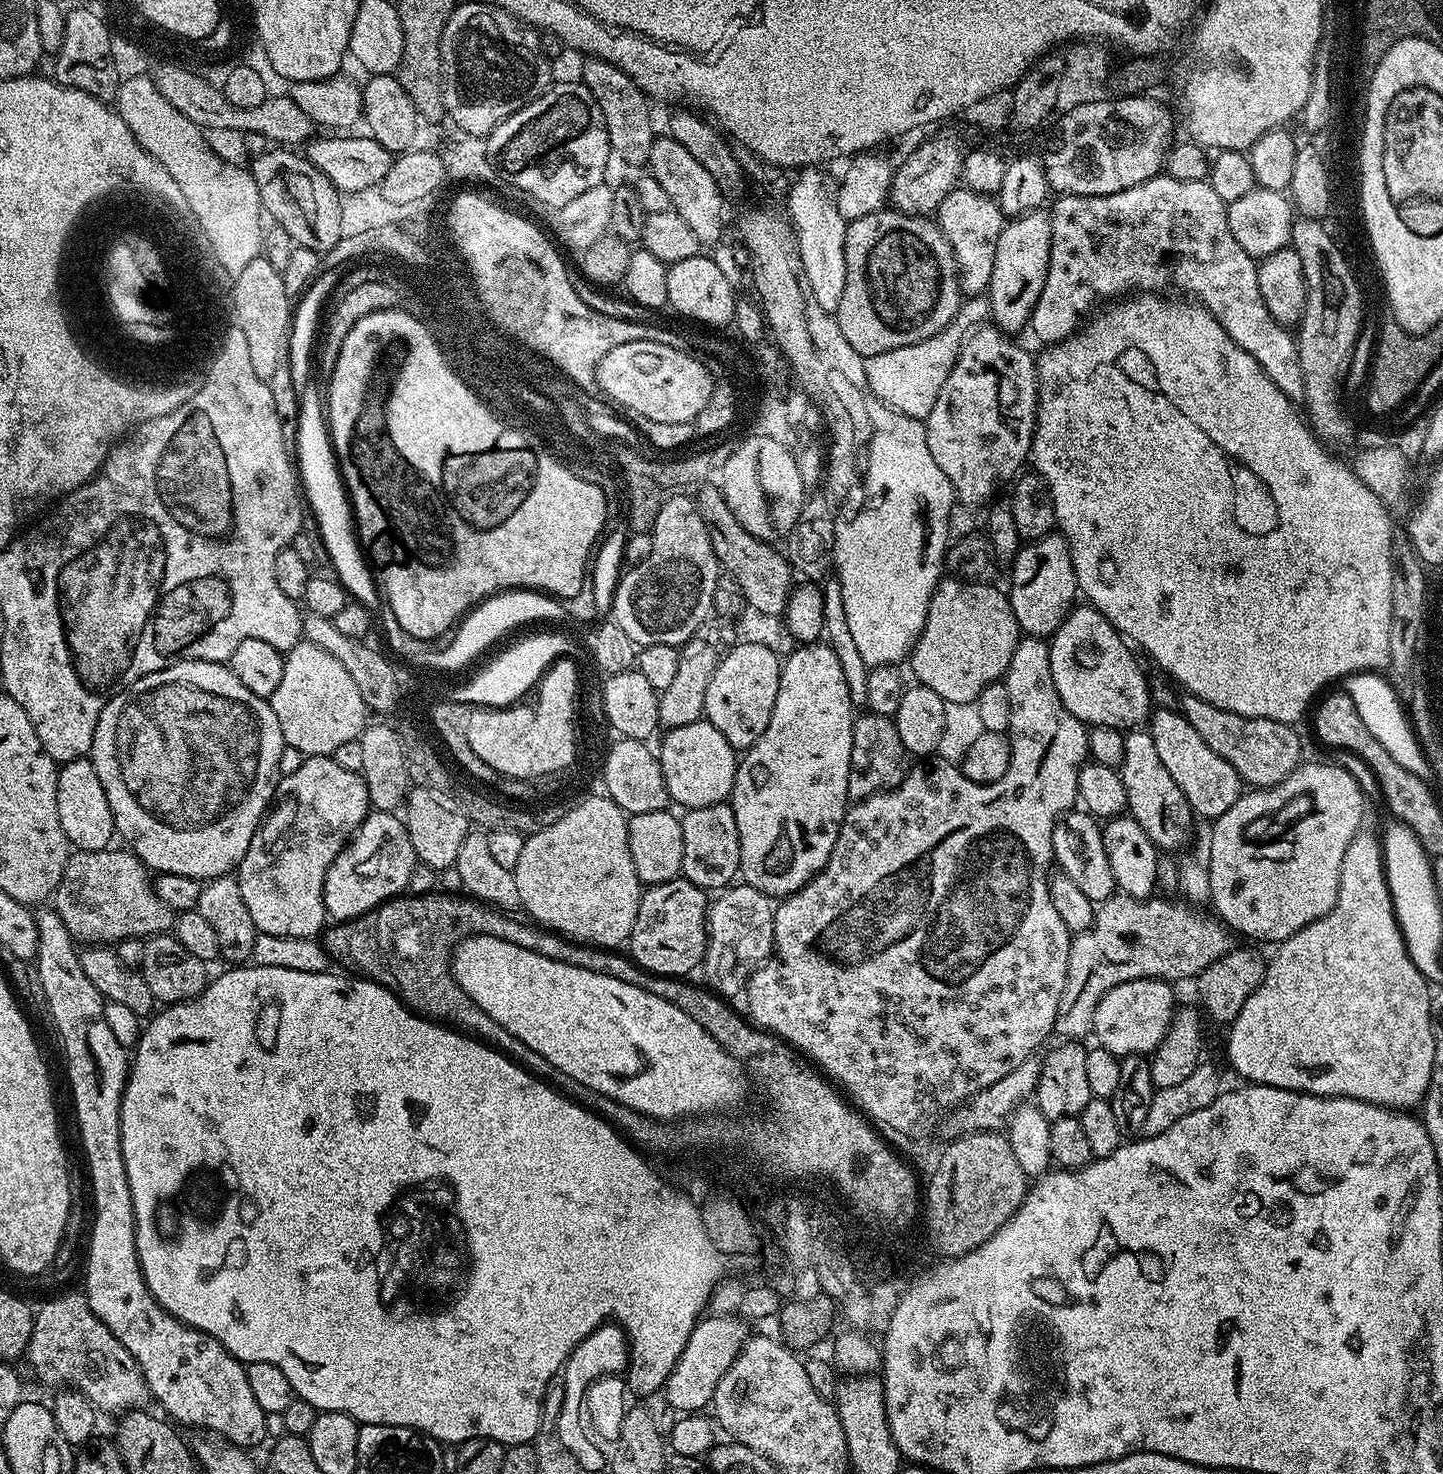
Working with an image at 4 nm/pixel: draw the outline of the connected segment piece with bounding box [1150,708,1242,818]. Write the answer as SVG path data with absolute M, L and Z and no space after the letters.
M1156 708L1150 716L1150 731L1154 738L1154 746L1158 755L1162 757L1162 766L1178 782L1178 790L1186 794L1186 802L1190 802L1193 813L1200 818L1215 818L1226 814L1230 806L1242 795L1242 781L1240 775L1202 738L1198 738L1198 730L1186 722L1186 718L1172 708Z

